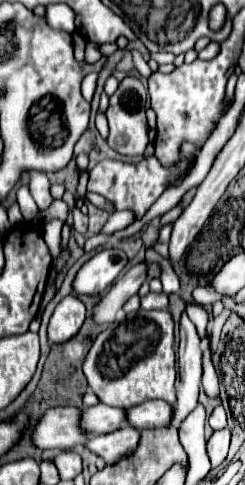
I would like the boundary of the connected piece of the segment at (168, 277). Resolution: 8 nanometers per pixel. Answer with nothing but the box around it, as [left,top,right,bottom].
[145,247,180,294]

